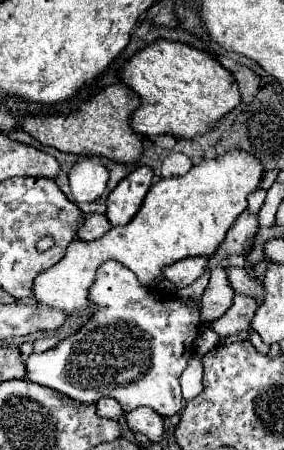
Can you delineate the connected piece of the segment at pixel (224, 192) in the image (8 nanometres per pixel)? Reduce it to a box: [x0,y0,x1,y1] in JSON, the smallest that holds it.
[34,151,262,319]

